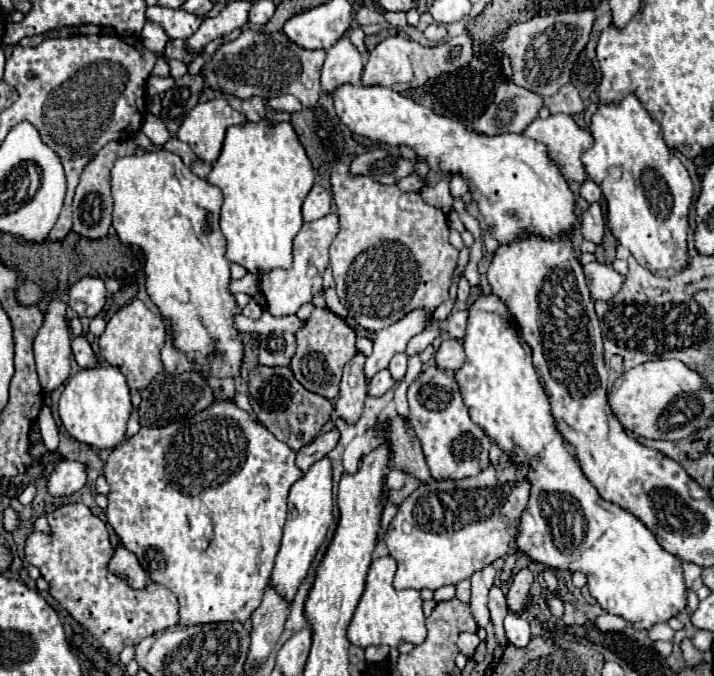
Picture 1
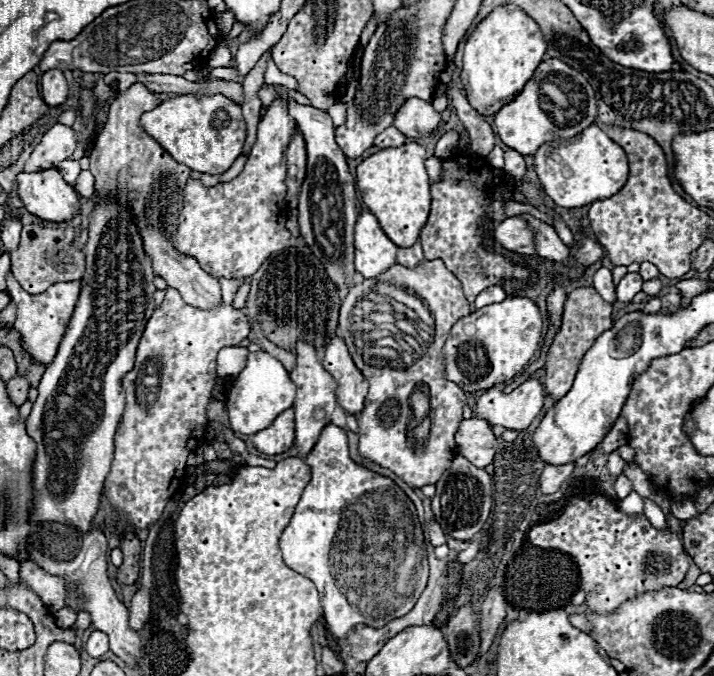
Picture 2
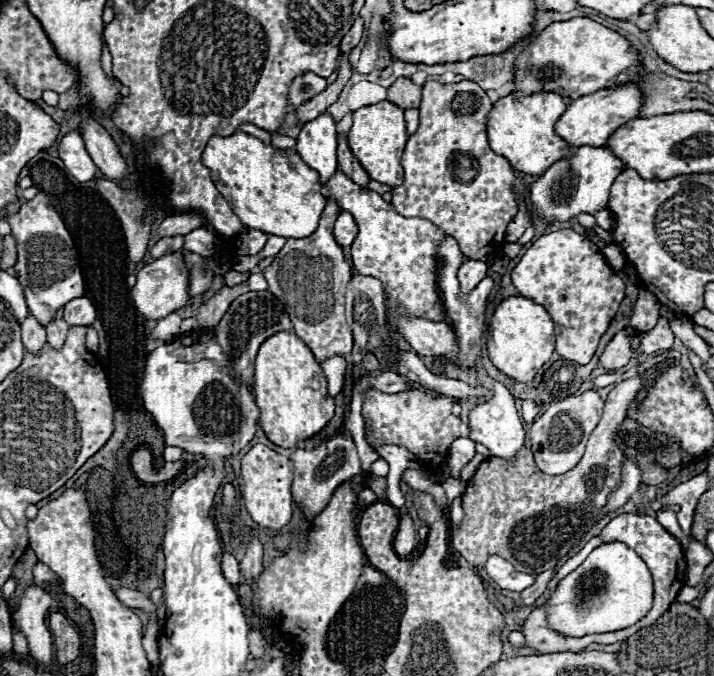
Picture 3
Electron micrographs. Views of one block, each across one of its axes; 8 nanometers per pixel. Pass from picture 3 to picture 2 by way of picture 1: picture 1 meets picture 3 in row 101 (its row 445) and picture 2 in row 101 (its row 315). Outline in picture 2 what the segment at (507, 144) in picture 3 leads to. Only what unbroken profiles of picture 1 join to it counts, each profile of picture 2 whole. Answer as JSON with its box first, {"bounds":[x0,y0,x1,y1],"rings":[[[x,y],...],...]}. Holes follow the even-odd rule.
{"bounds":[460,6,546,116],"rings":[[[518,6],[494,8],[476,26],[464,46],[464,66],[460,78],[472,108],[476,108],[482,116],[496,114],[532,78],[534,70],[544,58],[544,52],[546,40],[538,24],[524,10]]]}

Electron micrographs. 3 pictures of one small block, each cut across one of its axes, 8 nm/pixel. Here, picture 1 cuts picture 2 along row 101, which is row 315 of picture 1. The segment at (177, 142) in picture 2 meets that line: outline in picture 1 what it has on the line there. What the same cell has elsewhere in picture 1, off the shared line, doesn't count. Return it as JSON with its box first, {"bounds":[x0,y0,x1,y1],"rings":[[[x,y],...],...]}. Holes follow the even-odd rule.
{"bounds":[110,146,242,376],"rings":[[[156,146],[142,156],[118,158],[110,172],[114,220],[118,238],[138,246],[144,256],[146,292],[162,316],[174,324],[174,344],[202,370],[204,376],[236,376],[242,344],[234,330],[234,298],[228,292],[230,270],[224,258],[226,238],[220,230],[222,192],[198,178],[184,162]]]}

